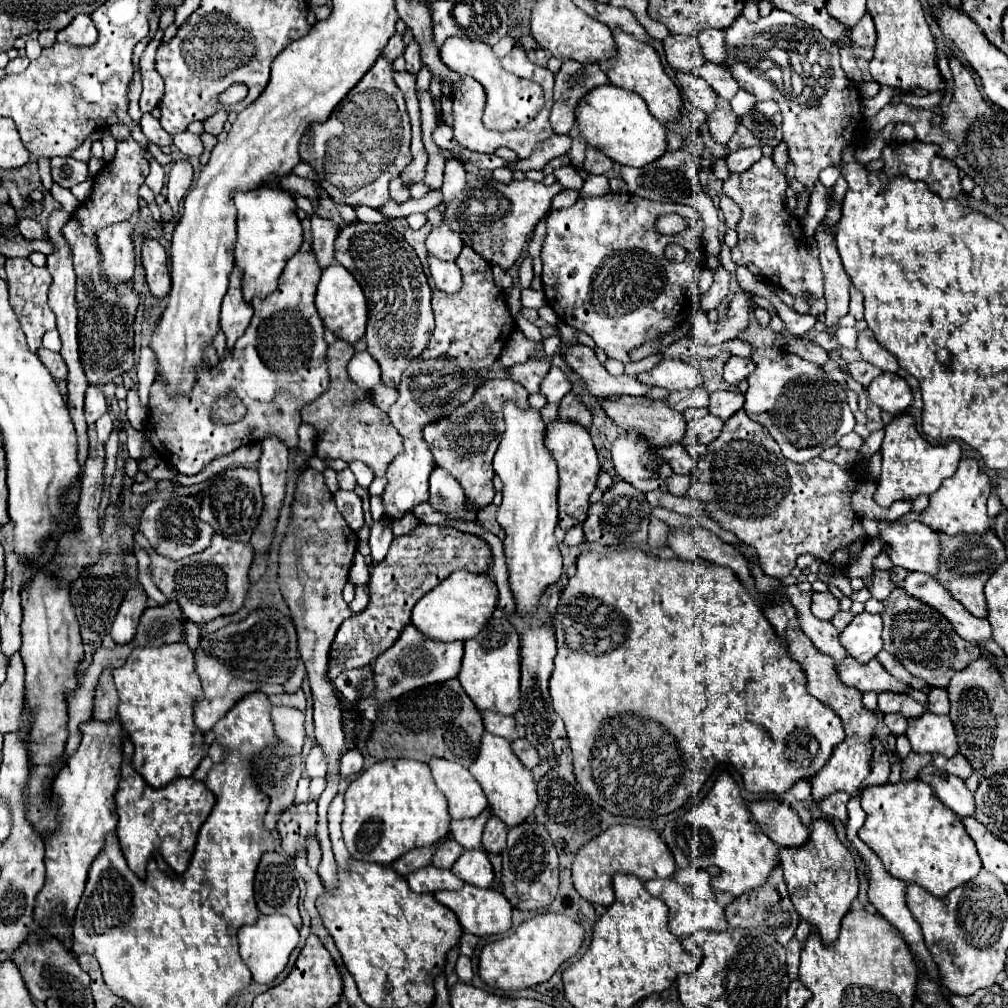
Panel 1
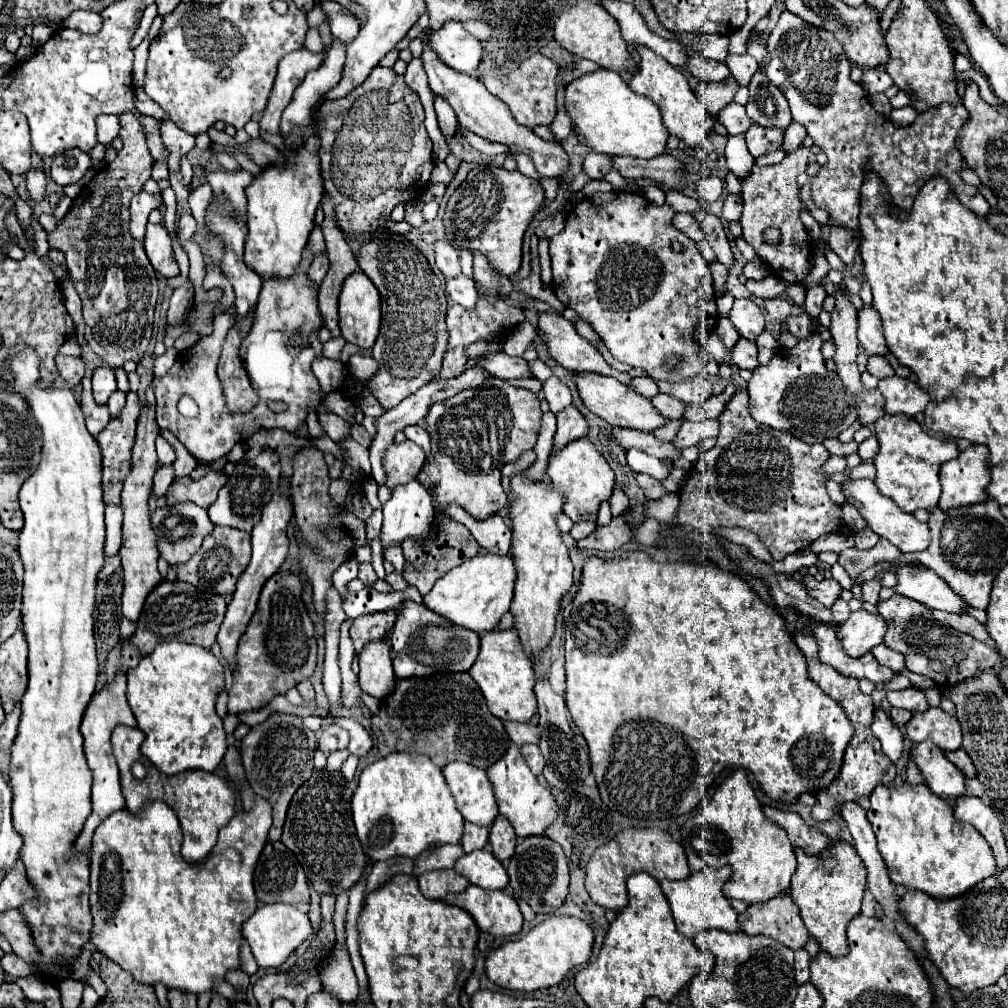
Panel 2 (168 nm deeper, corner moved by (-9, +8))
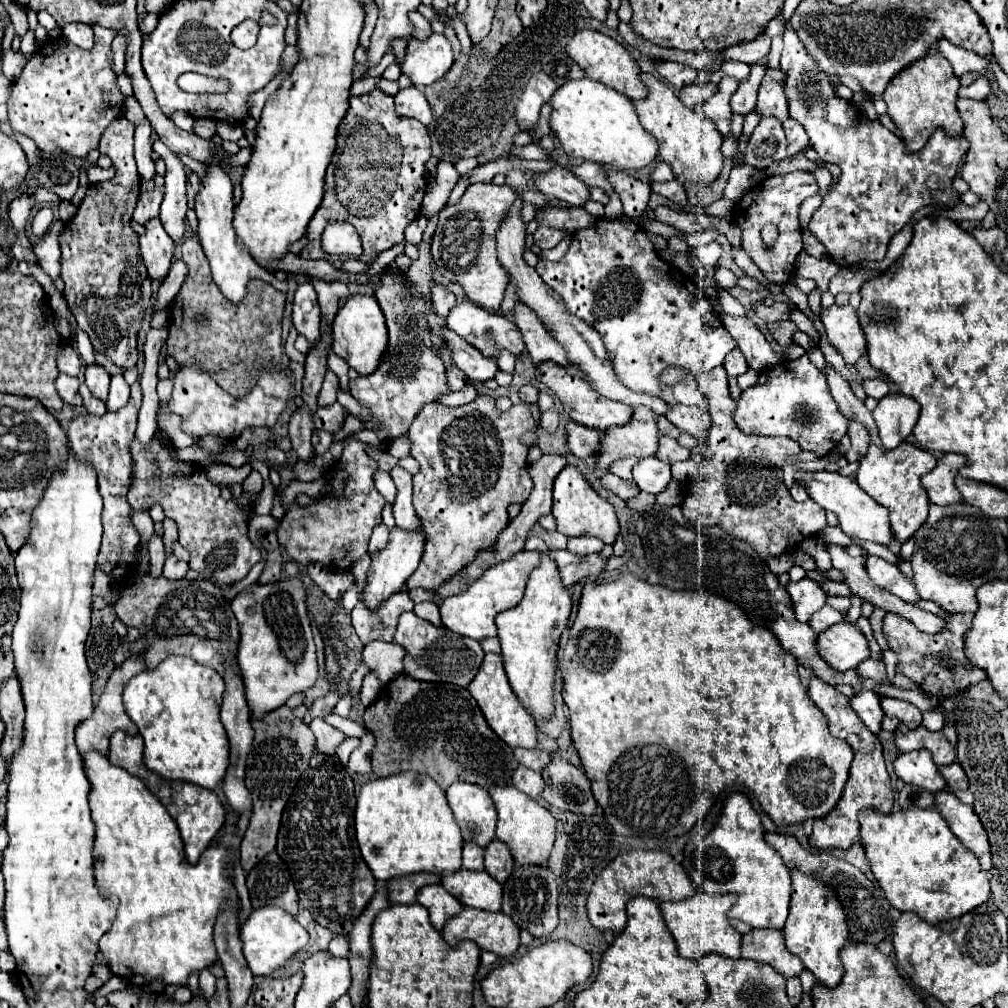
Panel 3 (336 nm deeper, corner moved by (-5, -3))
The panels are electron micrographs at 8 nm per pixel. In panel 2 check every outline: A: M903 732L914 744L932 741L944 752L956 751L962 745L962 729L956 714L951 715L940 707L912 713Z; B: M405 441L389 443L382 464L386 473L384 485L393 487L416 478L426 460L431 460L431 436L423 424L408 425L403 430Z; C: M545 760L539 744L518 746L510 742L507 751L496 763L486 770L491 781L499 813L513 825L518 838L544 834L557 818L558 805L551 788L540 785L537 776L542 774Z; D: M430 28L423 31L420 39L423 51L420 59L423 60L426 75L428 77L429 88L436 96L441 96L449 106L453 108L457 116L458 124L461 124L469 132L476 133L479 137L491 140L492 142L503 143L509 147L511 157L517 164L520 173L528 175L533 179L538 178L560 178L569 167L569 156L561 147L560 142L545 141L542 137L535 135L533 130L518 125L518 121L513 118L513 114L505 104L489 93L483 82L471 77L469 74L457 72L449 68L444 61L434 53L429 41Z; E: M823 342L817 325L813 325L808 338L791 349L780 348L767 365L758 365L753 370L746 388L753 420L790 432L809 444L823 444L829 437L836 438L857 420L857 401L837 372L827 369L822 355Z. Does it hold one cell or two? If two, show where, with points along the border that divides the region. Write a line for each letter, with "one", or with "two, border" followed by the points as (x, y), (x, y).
A: one
B: two, border (406, 438), (412, 440), (422, 450), (426, 459)
C: two, border (520, 746), (520, 753), (525, 764), (536, 776)
D: two, border (510, 153), (526, 154), (532, 161), (538, 177)
E: one

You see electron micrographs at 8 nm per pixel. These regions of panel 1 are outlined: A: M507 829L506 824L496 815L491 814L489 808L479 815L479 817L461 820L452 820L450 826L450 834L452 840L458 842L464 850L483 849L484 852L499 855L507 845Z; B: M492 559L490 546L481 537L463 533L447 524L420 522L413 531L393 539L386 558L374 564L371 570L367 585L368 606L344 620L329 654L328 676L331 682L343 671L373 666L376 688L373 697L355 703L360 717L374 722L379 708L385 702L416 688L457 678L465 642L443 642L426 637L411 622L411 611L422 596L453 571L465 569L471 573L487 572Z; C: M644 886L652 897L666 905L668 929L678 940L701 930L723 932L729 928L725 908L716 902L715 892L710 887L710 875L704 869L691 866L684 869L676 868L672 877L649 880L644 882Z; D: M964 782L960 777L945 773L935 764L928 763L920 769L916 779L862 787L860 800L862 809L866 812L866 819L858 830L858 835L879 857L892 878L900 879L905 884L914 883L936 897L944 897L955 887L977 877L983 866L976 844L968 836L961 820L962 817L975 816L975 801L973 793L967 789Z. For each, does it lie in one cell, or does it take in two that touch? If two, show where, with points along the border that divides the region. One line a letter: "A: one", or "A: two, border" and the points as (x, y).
A: two, border (490, 813), (480, 839), (483, 848)
B: two, border (410, 621), (402, 629), (395, 641), (373, 661), (373, 664)
C: one
D: two, border (917, 778), (925, 782), (939, 800), (961, 817)

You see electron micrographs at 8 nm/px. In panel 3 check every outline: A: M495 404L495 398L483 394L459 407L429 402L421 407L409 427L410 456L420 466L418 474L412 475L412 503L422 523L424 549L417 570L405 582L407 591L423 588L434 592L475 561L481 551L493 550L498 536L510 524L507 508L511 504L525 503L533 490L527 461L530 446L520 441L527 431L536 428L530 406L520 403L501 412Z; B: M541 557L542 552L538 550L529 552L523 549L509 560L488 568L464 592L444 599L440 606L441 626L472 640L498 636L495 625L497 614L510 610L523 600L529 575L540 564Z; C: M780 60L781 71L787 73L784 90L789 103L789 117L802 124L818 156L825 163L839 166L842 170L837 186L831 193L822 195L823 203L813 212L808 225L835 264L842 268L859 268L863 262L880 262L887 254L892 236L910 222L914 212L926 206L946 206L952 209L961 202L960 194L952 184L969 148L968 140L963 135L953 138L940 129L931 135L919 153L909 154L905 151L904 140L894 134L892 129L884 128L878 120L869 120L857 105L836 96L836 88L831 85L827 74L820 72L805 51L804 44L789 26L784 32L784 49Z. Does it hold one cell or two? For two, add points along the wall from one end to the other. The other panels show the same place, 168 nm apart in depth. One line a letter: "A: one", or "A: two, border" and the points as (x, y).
A: one
B: one
C: one

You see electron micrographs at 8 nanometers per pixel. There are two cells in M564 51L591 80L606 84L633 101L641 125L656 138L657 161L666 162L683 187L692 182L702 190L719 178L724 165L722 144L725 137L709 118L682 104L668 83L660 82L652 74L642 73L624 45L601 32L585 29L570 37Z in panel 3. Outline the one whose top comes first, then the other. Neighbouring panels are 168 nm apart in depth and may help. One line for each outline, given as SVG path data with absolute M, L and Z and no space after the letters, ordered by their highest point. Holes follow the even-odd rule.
M580 30L570 37L564 51L577 62L578 66L584 70L585 75L591 80L606 84L609 88L617 90L632 101L643 100L644 97L648 96L648 89L640 79L642 71L638 62L631 57L624 45L619 44L613 38L601 32L596 32L596 30Z
M642 73L640 79L648 89L648 96L633 101L633 104L643 128L656 138L657 161L666 162L683 187L692 182L700 190L708 188L721 175L724 165L722 144L725 137L717 131L715 123L709 118L682 104L675 89L668 83L660 82L649 73Z

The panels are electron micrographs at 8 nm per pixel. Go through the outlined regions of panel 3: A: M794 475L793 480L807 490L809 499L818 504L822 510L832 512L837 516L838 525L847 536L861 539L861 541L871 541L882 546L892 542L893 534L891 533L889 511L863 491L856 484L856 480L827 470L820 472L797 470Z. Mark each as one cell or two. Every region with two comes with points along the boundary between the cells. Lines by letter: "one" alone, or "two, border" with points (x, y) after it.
A: one

